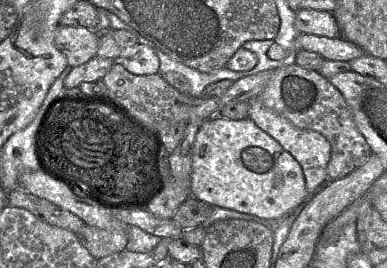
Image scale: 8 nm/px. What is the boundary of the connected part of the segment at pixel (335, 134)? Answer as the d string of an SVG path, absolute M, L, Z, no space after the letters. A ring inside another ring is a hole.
M295 63L276 68L260 99L267 108L295 127L316 131L327 139L330 144L330 159L326 169L326 182L344 178L371 156L370 147L356 128L352 111L343 95L319 72L304 69Z

